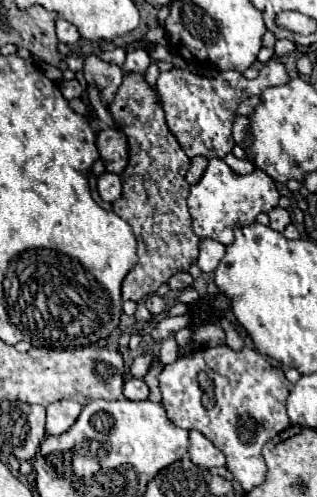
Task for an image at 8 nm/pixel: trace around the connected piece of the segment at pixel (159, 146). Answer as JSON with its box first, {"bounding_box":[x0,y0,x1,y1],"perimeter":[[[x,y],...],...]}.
{"bounding_box":[109,74,199,302],"perimeter":[[[125,74],[121,88],[115,94],[113,104],[109,104],[109,112],[113,118],[121,124],[121,130],[127,134],[129,140],[129,164],[121,174],[123,182],[123,194],[119,200],[113,202],[113,212],[129,222],[133,228],[133,234],[137,238],[137,266],[125,276],[123,280],[123,300],[139,302],[149,294],[155,294],[163,282],[169,282],[169,278],[179,270],[189,270],[189,266],[197,260],[199,254],[199,238],[191,230],[191,214],[187,212],[187,196],[189,196],[189,184],[185,182],[185,174],[189,168],[189,158],[175,140],[175,136],[169,132],[165,124],[165,114],[161,104],[157,104],[155,92],[147,86],[145,78],[139,74]]]}

